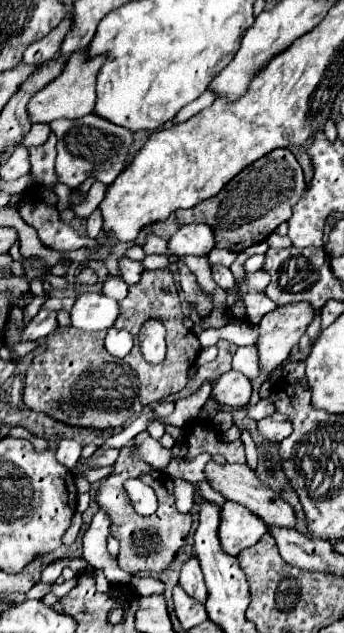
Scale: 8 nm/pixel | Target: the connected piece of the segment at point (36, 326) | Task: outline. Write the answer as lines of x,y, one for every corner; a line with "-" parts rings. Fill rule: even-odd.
40,309
38,315
30,321
30,325
22,331
22,341
36,341
36,339
40,339
40,337
46,337
46,335
52,333
56,327
58,327
56,311

